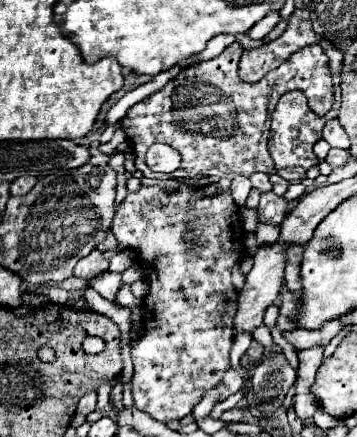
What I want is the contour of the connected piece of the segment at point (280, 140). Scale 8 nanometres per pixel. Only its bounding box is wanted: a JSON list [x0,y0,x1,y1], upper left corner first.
[269,90,327,184]

